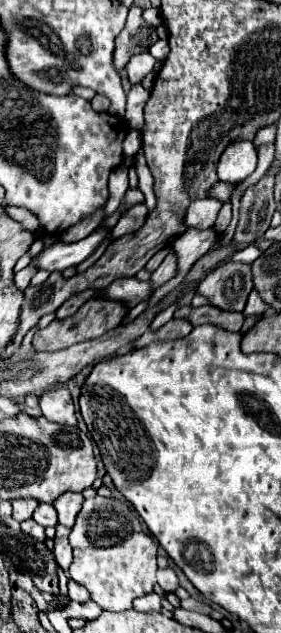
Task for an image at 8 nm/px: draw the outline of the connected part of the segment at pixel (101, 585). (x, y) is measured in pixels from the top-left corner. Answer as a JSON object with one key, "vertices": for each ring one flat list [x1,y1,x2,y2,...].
{"vertices":[[88,498,70,532,74,560,70,578,84,584,96,604,110,612,132,608,134,598,152,592,156,584,158,542,144,532,134,508,118,498]]}

